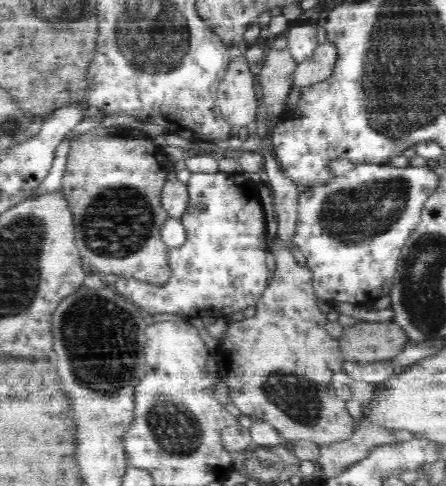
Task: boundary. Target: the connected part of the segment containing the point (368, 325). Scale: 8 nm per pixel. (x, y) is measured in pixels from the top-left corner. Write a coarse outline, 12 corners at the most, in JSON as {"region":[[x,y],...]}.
{"region":[[357,321],[337,338],[344,360],[394,358],[408,343],[394,321]]}

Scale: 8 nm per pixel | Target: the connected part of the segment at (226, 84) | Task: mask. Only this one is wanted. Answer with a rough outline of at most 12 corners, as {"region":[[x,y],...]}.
{"region":[[233,57],[218,86],[221,115],[234,127],[258,119],[254,74]]}

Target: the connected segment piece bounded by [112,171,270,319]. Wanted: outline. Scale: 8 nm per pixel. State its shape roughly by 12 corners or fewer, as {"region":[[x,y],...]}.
{"region":[[195,172],[158,286],[112,286],[150,314],[244,314],[268,286],[257,184]]}

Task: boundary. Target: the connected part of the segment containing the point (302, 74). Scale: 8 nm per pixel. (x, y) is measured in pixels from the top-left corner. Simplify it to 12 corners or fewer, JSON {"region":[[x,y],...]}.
{"region":[[320,44],[313,56],[300,62],[293,85],[301,91],[332,74],[338,52]]}

